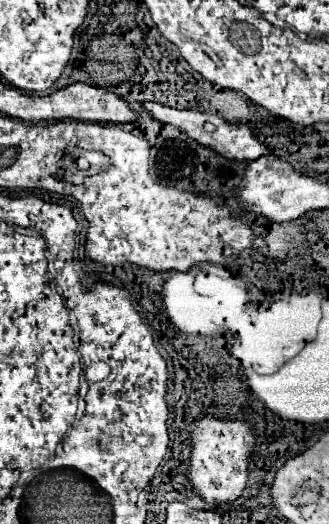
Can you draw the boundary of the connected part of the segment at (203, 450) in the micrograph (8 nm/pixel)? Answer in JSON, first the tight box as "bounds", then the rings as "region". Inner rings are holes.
{"bounds":[190,417,254,505],"region":[[[204,417],[190,427],[192,433],[192,457],[190,457],[190,483],[196,493],[210,505],[222,505],[238,499],[248,481],[248,461],[254,449],[254,435],[248,423],[220,421]]]}

